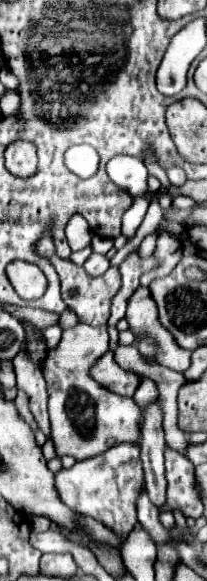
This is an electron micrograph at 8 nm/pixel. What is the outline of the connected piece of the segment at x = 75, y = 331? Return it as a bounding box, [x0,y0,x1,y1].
[42,323,140,459]

